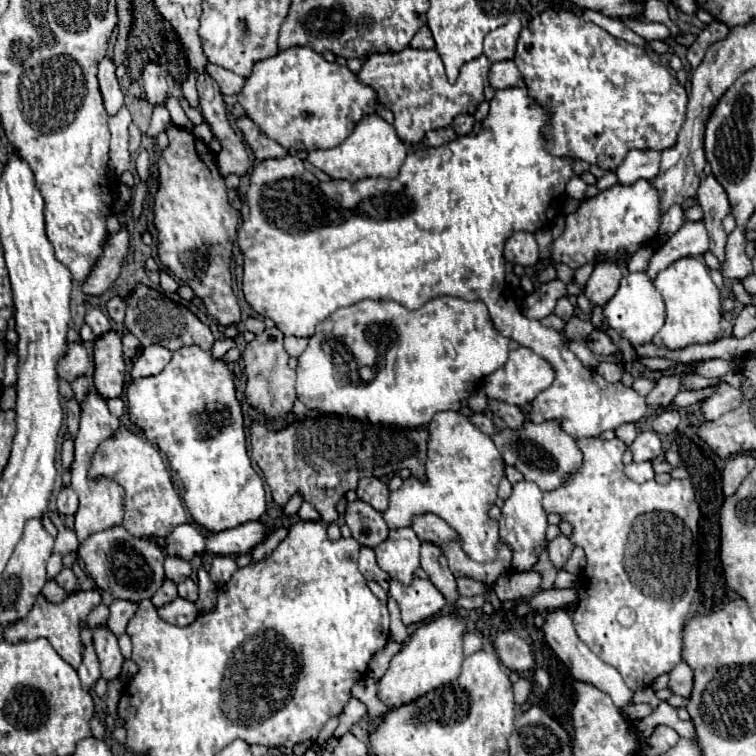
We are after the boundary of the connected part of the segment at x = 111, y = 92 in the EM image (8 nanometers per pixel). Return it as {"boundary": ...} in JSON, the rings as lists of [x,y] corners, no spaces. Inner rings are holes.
{"boundary":[[[102,59],[102,63],[98,65],[98,83],[100,83],[100,93],[104,99],[104,109],[108,111],[108,115],[116,115],[116,111],[120,111],[120,107],[124,105],[122,99],[122,91],[118,85],[118,79],[114,75],[114,63],[110,59]]]}

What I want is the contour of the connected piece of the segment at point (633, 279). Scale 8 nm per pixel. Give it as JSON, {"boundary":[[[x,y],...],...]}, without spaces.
{"boundary":[[[628,273],[620,281],[620,289],[616,295],[604,305],[606,321],[612,329],[616,329],[624,339],[628,339],[632,345],[650,343],[652,337],[662,329],[664,325],[664,301],[662,295],[656,291],[652,279],[642,273]]]}

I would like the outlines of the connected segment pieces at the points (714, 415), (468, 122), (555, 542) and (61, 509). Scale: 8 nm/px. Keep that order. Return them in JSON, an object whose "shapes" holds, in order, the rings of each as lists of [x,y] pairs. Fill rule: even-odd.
{"shapes":[[[[720,383],[718,391],[702,403],[702,415],[710,419],[718,419],[726,411],[736,409],[744,401],[744,393],[740,389],[730,387],[728,383]]],[[[458,115],[452,123],[452,129],[458,133],[458,135],[468,135],[474,127],[474,117],[472,115]]],[[[562,533],[548,543],[548,555],[550,555],[552,563],[556,565],[556,569],[560,569],[560,567],[566,563],[566,559],[568,559],[570,553],[572,553],[572,549],[574,549],[574,545],[572,545],[570,539],[568,539],[566,535],[562,535]]],[[[64,487],[58,495],[58,513],[60,515],[76,515],[78,511],[78,497],[72,487]]]]}

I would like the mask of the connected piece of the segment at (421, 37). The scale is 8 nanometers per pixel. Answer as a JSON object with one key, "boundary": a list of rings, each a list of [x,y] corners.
{"boundary":[[[426,25],[412,37],[410,47],[412,49],[434,49],[436,47],[434,45],[434,39],[432,39],[432,33],[430,33],[430,29]]]}

